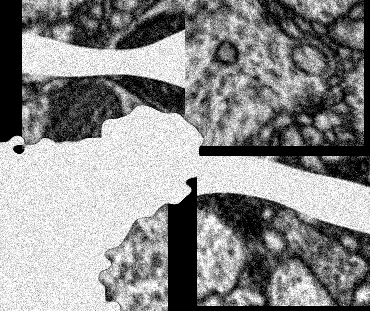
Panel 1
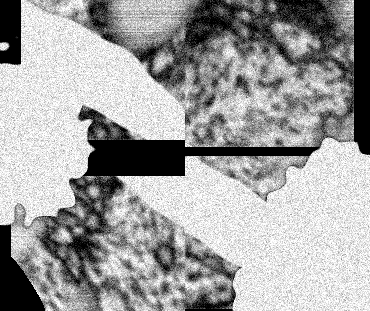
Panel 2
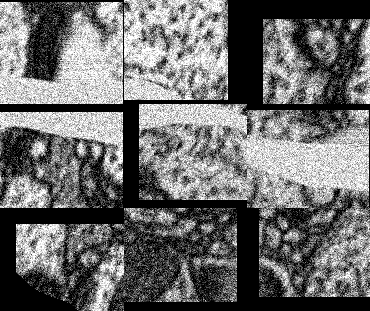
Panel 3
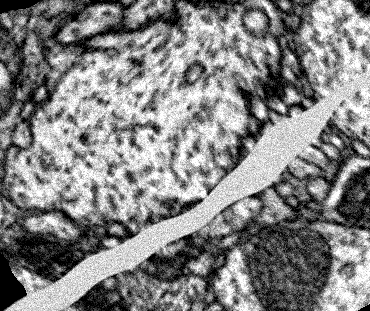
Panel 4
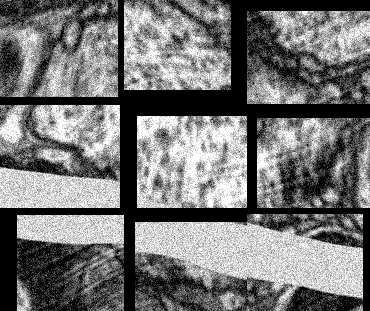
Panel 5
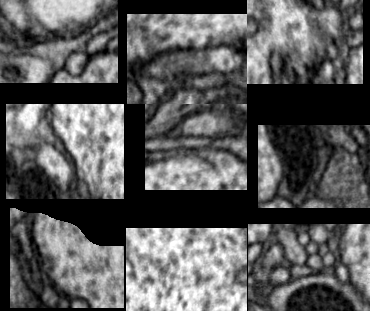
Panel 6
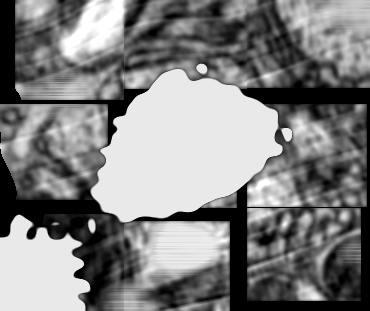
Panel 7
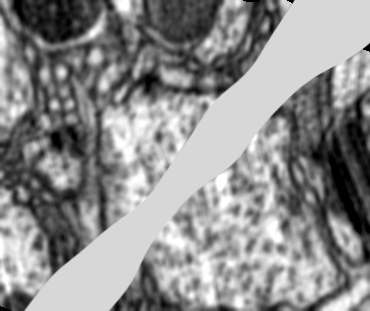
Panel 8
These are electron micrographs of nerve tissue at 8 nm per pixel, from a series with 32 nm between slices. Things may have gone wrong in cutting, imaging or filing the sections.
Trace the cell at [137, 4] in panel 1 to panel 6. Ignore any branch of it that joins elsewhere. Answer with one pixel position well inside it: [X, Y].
[274, 257]

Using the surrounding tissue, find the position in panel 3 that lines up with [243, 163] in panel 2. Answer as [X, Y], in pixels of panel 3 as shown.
[194, 24]

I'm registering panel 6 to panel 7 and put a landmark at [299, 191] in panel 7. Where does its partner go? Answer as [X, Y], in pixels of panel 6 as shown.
[269, 77]

